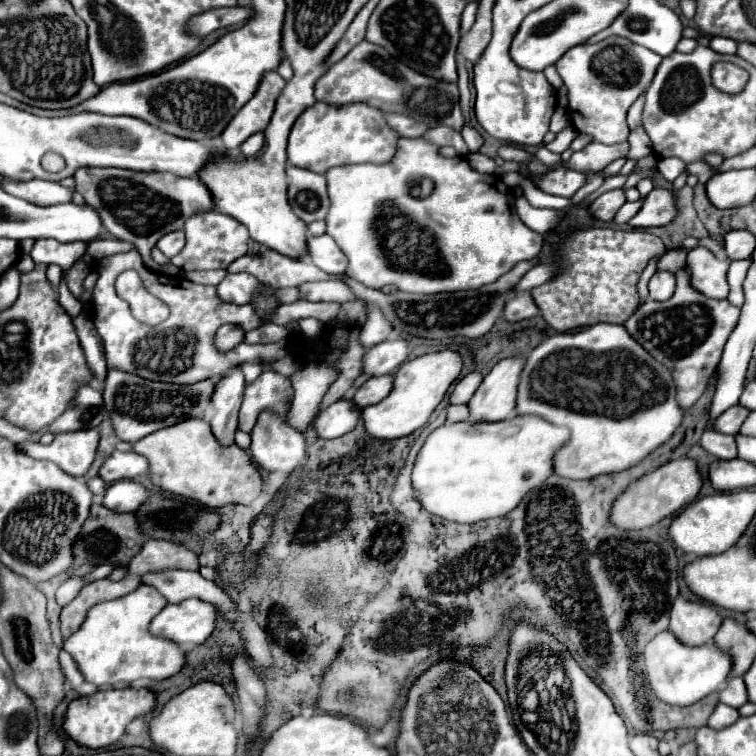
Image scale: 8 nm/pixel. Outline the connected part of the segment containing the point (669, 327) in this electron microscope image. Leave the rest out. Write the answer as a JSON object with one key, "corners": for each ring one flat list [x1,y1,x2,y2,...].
{"corners":[[682,268,676,272,676,292,666,302,646,302,642,304,626,322,630,336,654,356,660,364,670,368,672,380,676,384,678,406,690,408,704,392,710,374,716,370,722,348,736,328,740,308,732,306,728,300,712,300,696,292,688,282,688,272]]}

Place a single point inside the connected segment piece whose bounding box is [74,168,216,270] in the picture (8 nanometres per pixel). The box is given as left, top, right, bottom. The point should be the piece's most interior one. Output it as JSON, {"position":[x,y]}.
{"position":[140,207]}

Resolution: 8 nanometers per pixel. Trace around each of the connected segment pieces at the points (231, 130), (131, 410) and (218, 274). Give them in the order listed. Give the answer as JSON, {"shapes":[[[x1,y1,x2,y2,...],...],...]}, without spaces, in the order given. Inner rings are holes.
{"shapes":[[[266,72,260,80,260,86,250,102,232,118,232,122,222,132,222,142,228,152,238,152,242,142,256,132,262,132,272,118,276,98,280,96,286,80,278,72]],[[110,370,104,382,104,406,112,418,114,432,122,442,138,442,140,438,174,426,186,418,202,418,206,406,210,404,210,396,214,394,216,380,202,380,196,384,168,384,168,382,152,382,140,376]],[[206,270,206,272,186,272,184,274,188,280,196,282,196,284,208,284,208,286,218,286,224,276,226,276,226,270]]]}

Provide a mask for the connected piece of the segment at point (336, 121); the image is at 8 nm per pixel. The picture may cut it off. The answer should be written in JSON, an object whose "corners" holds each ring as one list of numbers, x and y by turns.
{"corners":[[316,102,304,110,292,126,288,138,288,164,324,174,328,168,344,164,386,164,394,158,400,134,386,124,384,112,366,104,346,104,342,108]]}

